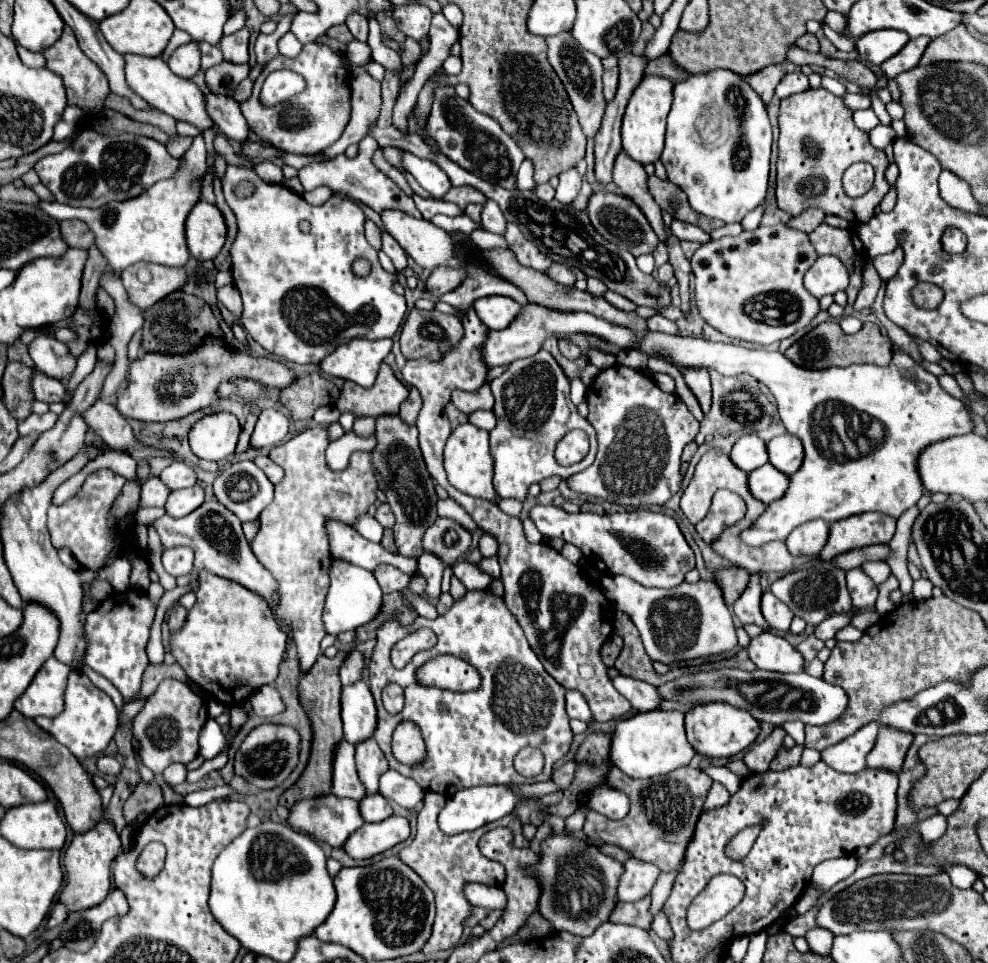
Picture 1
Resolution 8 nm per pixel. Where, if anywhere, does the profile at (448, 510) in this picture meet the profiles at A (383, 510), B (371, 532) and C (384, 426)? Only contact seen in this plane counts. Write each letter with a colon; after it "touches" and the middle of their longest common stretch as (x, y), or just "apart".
A: apart
B: apart
C: touches (436, 507)

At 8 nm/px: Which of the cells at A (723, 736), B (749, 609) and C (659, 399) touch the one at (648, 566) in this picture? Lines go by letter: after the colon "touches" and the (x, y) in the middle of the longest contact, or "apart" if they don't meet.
A: apart
B: apart
C: touches (642, 508)

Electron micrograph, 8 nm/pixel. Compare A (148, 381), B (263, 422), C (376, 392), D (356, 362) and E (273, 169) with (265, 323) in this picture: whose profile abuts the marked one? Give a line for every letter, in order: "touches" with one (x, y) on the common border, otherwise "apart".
A: touches (281, 360)
B: apart
C: apart
D: touches (354, 339)
E: touches (263, 178)

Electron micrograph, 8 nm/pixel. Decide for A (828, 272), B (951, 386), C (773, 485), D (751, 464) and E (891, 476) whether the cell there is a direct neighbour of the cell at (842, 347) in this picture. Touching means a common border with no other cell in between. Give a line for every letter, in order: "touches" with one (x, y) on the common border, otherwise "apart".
A: apart
B: apart
C: apart
D: apart
E: touches (836, 366)

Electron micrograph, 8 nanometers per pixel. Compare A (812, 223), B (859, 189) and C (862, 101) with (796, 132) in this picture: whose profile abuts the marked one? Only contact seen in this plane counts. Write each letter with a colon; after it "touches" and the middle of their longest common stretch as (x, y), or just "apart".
A: touches (810, 207)
B: touches (866, 191)
C: touches (845, 105)

